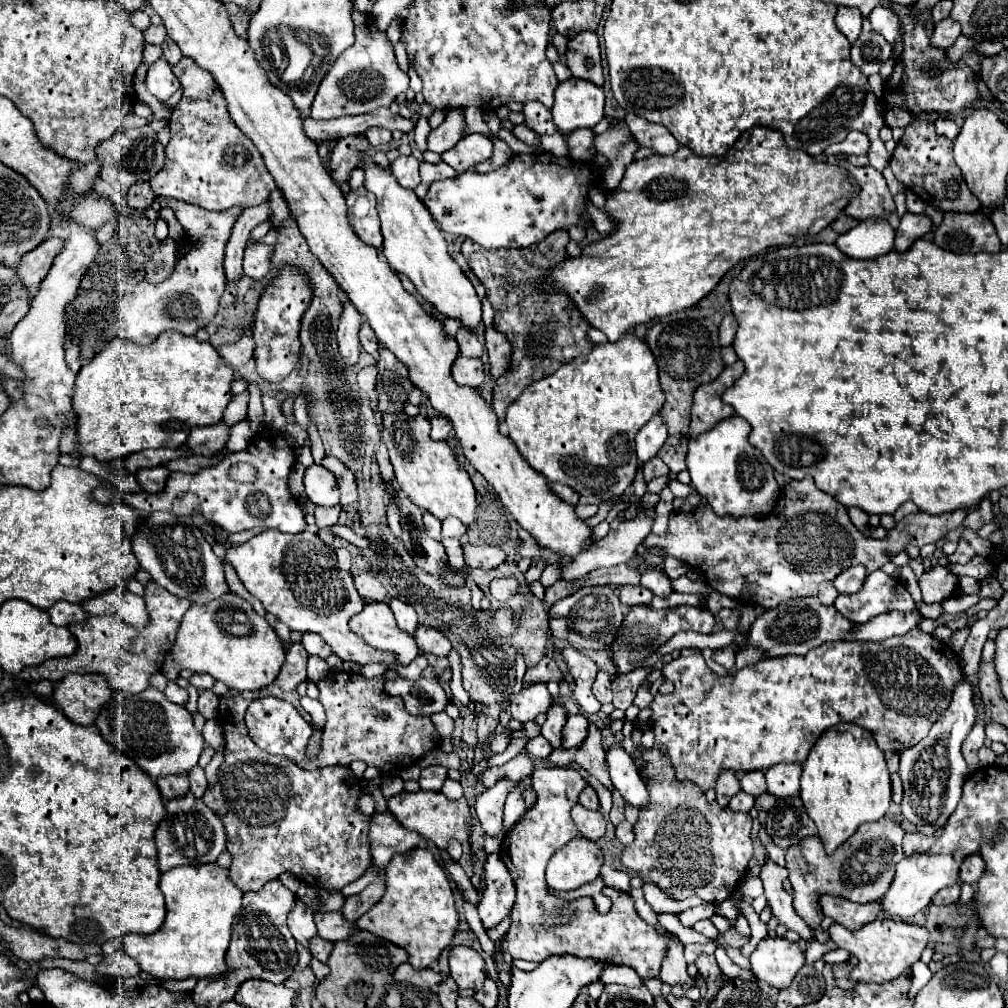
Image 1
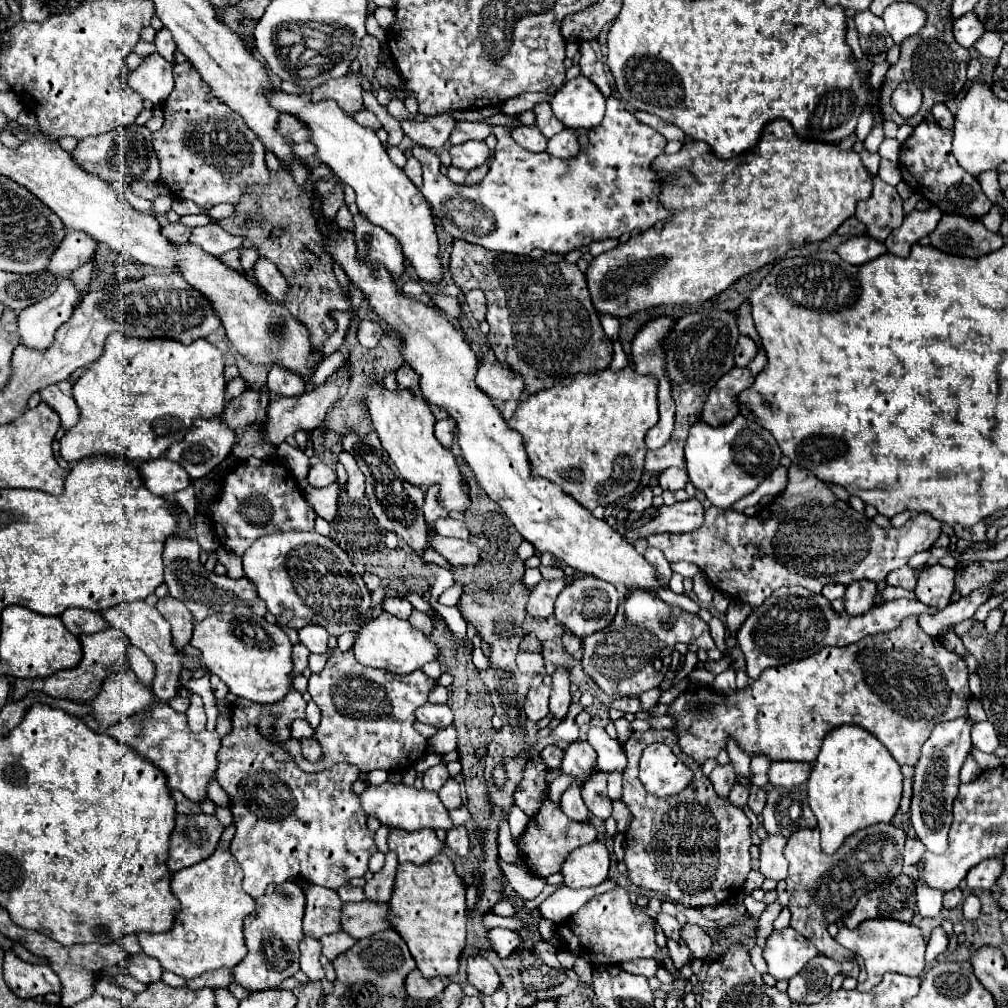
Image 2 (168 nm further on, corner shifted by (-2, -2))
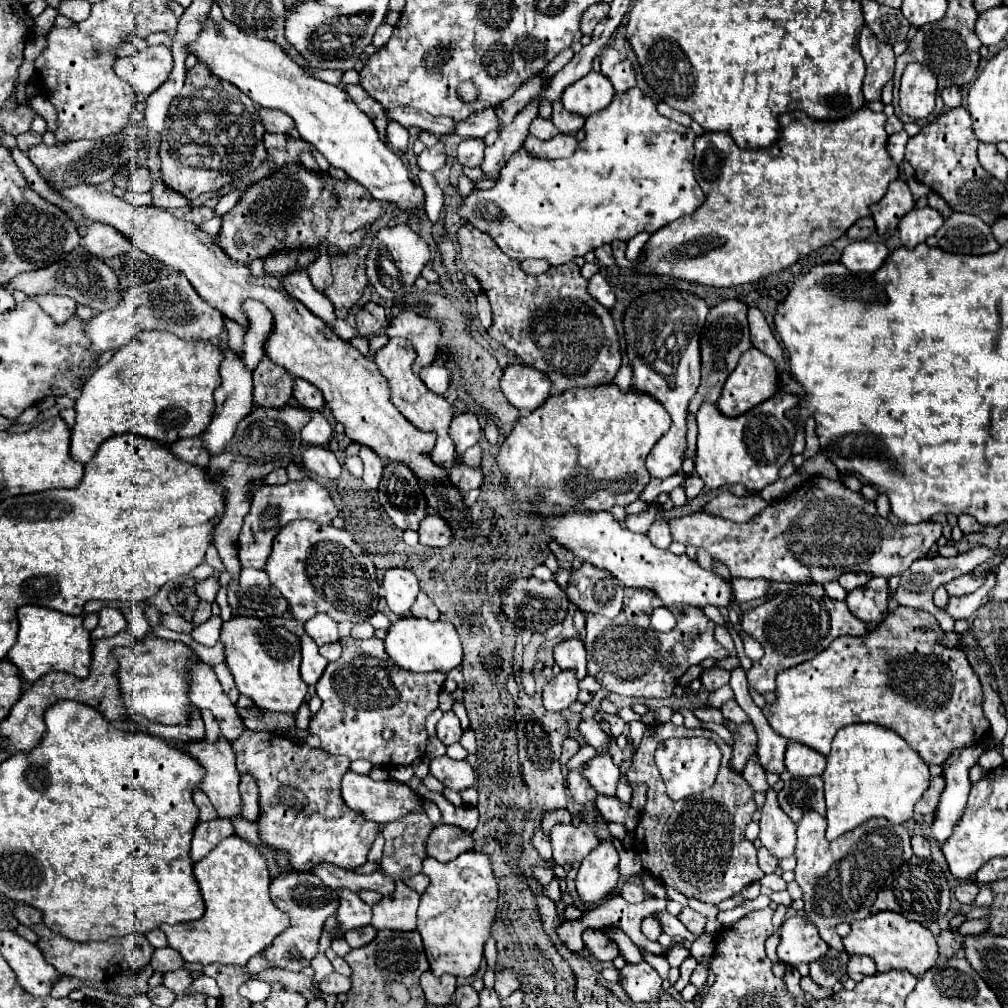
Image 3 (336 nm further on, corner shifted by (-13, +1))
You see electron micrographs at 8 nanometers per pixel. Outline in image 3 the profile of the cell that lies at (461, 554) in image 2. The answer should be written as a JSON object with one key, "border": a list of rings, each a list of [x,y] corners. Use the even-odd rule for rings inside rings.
{"border":[[[428,514],[426,520],[422,520],[422,528],[418,530],[420,544],[424,546],[436,546],[446,548],[454,542],[454,530],[450,522],[438,514]]]}

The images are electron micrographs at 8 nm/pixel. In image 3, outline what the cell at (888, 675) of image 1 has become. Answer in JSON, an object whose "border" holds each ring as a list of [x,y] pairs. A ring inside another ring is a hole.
{"border":[[[898,606],[866,634],[866,640],[840,636],[816,658],[780,672],[776,676],[776,702],[766,704],[762,712],[774,732],[790,742],[806,744],[824,756],[830,754],[832,738],[840,728],[852,722],[872,722],[894,730],[928,766],[942,764],[954,748],[980,742],[988,734],[990,724],[982,712],[980,680],[968,664],[966,654],[944,646],[940,638],[942,628],[930,612]]]}

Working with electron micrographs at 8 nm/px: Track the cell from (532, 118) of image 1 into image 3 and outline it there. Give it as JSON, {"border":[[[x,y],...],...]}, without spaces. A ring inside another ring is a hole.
{"border":[[[560,100],[554,102],[552,122],[554,122],[554,126],[556,126],[560,132],[564,132],[564,134],[576,134],[578,130],[582,130],[584,120],[586,120],[584,116],[574,116],[572,112],[566,112]]]}

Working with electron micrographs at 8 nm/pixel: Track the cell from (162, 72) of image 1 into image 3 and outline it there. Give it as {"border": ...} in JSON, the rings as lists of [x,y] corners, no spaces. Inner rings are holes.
{"border":[[[164,44],[150,46],[144,52],[116,60],[114,72],[126,80],[136,94],[150,96],[166,82],[168,74],[172,72],[172,54]]]}

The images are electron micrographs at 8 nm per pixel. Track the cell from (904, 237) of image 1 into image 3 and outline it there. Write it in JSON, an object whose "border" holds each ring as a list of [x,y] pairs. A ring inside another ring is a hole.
{"border":[[[930,206],[914,208],[900,220],[900,226],[898,226],[900,240],[906,248],[916,248],[920,242],[934,236],[942,224],[944,224],[944,218],[938,210]]]}

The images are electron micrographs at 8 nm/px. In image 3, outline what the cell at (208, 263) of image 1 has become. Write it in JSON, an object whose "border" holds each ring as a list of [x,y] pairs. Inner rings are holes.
{"border":[[[174,274],[154,282],[144,282],[128,288],[116,308],[104,310],[84,324],[84,334],[90,340],[90,350],[96,356],[112,350],[118,352],[142,330],[166,330],[184,340],[210,340],[214,342],[224,330],[224,316],[210,304],[206,304],[192,284],[182,276]]]}

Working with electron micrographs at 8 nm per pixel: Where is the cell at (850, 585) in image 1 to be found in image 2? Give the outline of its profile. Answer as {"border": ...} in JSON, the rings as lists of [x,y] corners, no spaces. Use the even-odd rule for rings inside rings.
{"border":[[[855,581],[847,585],[847,593],[843,597],[845,611],[849,615],[863,615],[873,607],[873,597],[877,593],[877,585],[871,581]]]}

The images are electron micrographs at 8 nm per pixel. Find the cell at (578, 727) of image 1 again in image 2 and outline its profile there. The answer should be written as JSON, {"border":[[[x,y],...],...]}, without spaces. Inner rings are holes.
{"border":[[[573,741],[565,749],[565,759],[561,763],[561,773],[573,779],[585,779],[595,773],[597,753],[587,741]]]}

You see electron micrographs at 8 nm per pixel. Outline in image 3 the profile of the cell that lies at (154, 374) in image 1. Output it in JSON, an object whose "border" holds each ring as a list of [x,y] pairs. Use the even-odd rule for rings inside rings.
{"border":[[[140,332],[134,340],[122,346],[108,364],[100,366],[82,386],[82,394],[76,400],[76,426],[72,428],[70,456],[76,462],[86,464],[100,444],[118,434],[138,434],[160,444],[172,444],[180,438],[194,438],[206,430],[214,412],[214,390],[222,384],[220,364],[224,352],[212,342],[186,342],[170,332]]]}

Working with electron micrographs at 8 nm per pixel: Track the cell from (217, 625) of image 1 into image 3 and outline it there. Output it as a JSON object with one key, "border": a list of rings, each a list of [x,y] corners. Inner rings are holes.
{"border":[[[234,616],[232,620],[224,622],[220,642],[224,644],[226,652],[226,666],[230,668],[240,694],[246,694],[254,700],[256,706],[274,712],[298,712],[300,704],[308,694],[308,686],[300,676],[300,638],[288,632],[284,626],[272,626],[256,616]]]}

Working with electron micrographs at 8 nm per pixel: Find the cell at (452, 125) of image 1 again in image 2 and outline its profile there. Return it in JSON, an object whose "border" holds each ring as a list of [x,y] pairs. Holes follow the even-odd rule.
{"border":[[[459,121],[449,137],[449,143],[457,145],[469,139],[487,139],[493,133],[493,125],[487,121]]]}

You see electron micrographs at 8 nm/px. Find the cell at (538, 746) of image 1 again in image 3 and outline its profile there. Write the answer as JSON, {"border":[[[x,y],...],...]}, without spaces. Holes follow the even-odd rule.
{"border":[[[566,738],[566,742],[562,744],[562,756],[560,756],[560,764],[566,766],[566,762],[578,752],[580,744],[574,740],[574,738]]]}

